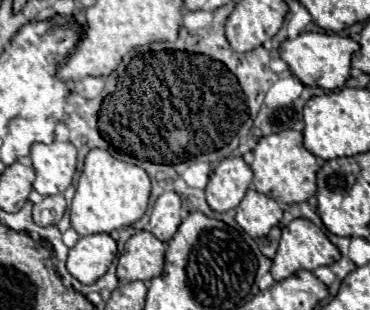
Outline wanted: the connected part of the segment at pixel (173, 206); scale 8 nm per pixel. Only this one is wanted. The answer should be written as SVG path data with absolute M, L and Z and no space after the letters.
M174 191L162 193L162 195L156 199L154 209L152 209L152 213L150 213L152 235L158 237L162 243L166 243L166 241L170 241L172 235L176 233L180 221L182 221L180 197L178 197Z

